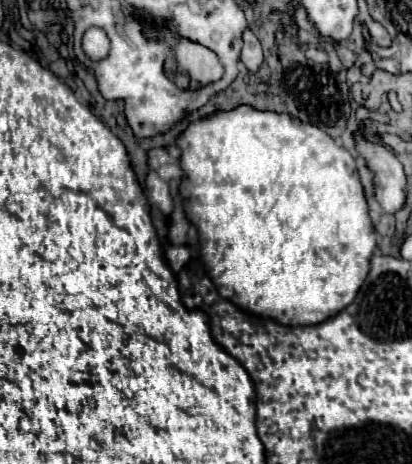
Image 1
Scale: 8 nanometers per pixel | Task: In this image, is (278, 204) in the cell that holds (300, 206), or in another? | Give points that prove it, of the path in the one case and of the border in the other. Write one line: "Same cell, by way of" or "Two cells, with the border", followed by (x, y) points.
Same cell, by way of (289, 206)

